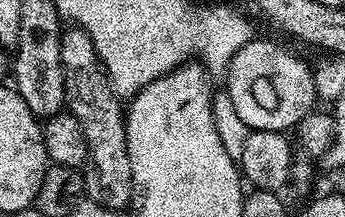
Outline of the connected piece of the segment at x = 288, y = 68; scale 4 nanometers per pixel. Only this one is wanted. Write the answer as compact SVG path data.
M255 37L241 45L227 66L225 90L233 101L233 109L253 131L290 132L298 123L316 110L317 98L314 89L312 68L286 51L271 39Z

